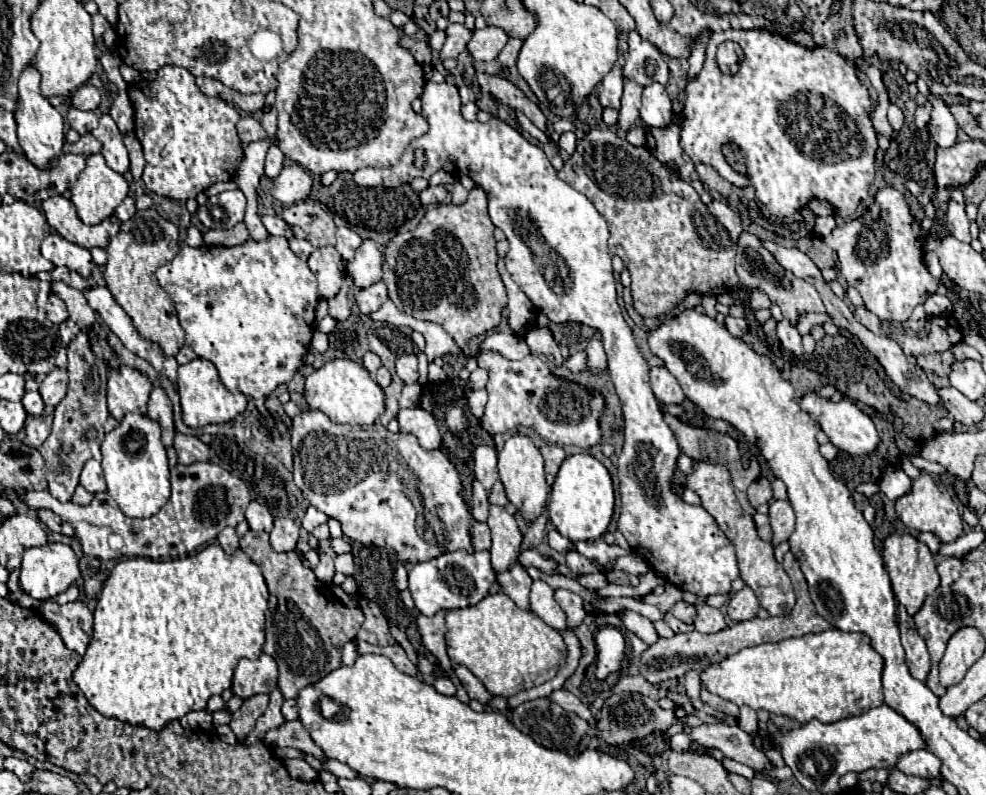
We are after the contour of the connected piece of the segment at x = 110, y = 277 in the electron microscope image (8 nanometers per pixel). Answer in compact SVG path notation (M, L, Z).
M155 209L137 211L129 221L121 225L121 231L111 237L107 245L107 265L105 265L105 283L115 301L125 309L131 317L137 333L159 345L165 357L175 357L183 347L185 333L179 325L173 301L159 287L155 271L157 267L169 263L179 251L179 229L163 219Z

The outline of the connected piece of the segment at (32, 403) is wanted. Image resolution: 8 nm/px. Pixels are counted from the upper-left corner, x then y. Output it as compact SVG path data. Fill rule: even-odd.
M39 391L25 393L25 397L23 397L23 407L25 407L25 411L27 411L29 415L41 415L41 413L43 413L45 403L43 403L43 399L41 399Z

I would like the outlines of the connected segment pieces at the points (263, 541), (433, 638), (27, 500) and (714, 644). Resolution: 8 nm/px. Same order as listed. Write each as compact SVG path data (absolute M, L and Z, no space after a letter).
M249 531L241 537L241 549L245 555L261 567L269 587L269 609L265 621L265 645L263 651L271 655L279 665L279 689L285 699L295 699L299 689L317 683L333 669L341 667L341 649L347 641L355 639L363 611L359 607L343 605L333 591L317 581L315 573L303 565L301 555L295 551L275 553L269 545L265 531Z
M439 611L433 617L419 615L417 617L417 629L421 633L423 645L439 659L439 667L443 669L443 673L435 671L435 677L449 677L456 686L456 697L462 703L469 704L470 698L459 679L455 677L455 673L451 669L451 659L449 659L447 649L445 649L445 611Z
M193 463L187 467L175 465L171 469L169 481L169 501L161 507L157 515L149 519L125 517L109 493L97 493L87 507L73 505L71 501L61 503L49 491L29 491L25 497L19 499L29 509L45 507L55 511L75 529L75 537L81 543L83 553L103 561L119 557L149 557L159 561L163 557L169 557L171 551L181 543L191 553L197 547L213 543L223 527L235 527L237 523L241 523L245 517L245 509L251 503L247 485L215 463Z
M787 551L783 555L783 567L785 567L787 575L791 577L791 583L793 583L795 595L797 595L797 603L795 603L791 613L781 615L781 617L767 617L767 619L757 619L755 617L755 619L749 619L749 621L735 623L735 625L731 625L731 627L727 627L727 629L723 629L719 633L713 633L713 635L703 635L699 631L691 631L691 633L677 633L671 639L659 639L657 643L649 645L641 653L639 673L649 683L659 685L661 681L685 675L689 669L703 671L707 665L717 663L723 657L733 655L743 647L755 647L755 645L761 645L761 643L777 643L781 639L801 637L801 635L807 635L807 633L819 633L819 631L831 629L831 625L815 611L815 607L811 603L811 597L809 597L809 591L807 591L807 581L805 581L805 577L801 573L801 567L799 567L799 559L791 551Z

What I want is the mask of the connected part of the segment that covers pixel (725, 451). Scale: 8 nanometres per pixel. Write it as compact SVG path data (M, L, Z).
M665 413L665 423L667 423L667 425L669 425L669 429L675 433L677 443L679 443L679 447L681 447L681 453L683 453L683 455L691 457L693 461L717 463L717 465L723 465L723 467L727 467L727 469L729 469L729 473L731 473L731 481L733 481L733 485L735 485L735 495L737 495L737 499L739 499L741 507L743 507L743 509L747 509L747 513L749 513L749 515L753 515L753 513L755 513L755 509L749 505L749 501L747 501L747 493L745 493L745 491L747 491L749 483L751 483L753 479L757 479L757 473L751 473L749 469L743 469L741 459L739 459L739 457L741 457L741 453L739 453L737 443L735 443L729 435L721 435L721 433L717 433L717 431L713 431L713 429L689 427L689 425L681 423L677 417L673 417L673 415L669 415L669 413Z

